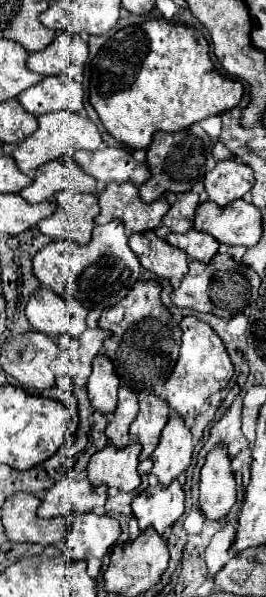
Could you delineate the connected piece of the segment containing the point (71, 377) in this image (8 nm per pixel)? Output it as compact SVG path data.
M86 329L80 337L62 335L58 341L58 357L53 361L52 368L56 375L55 387L62 391L84 388L92 373L92 359L96 357L98 349L106 333L102 329Z

